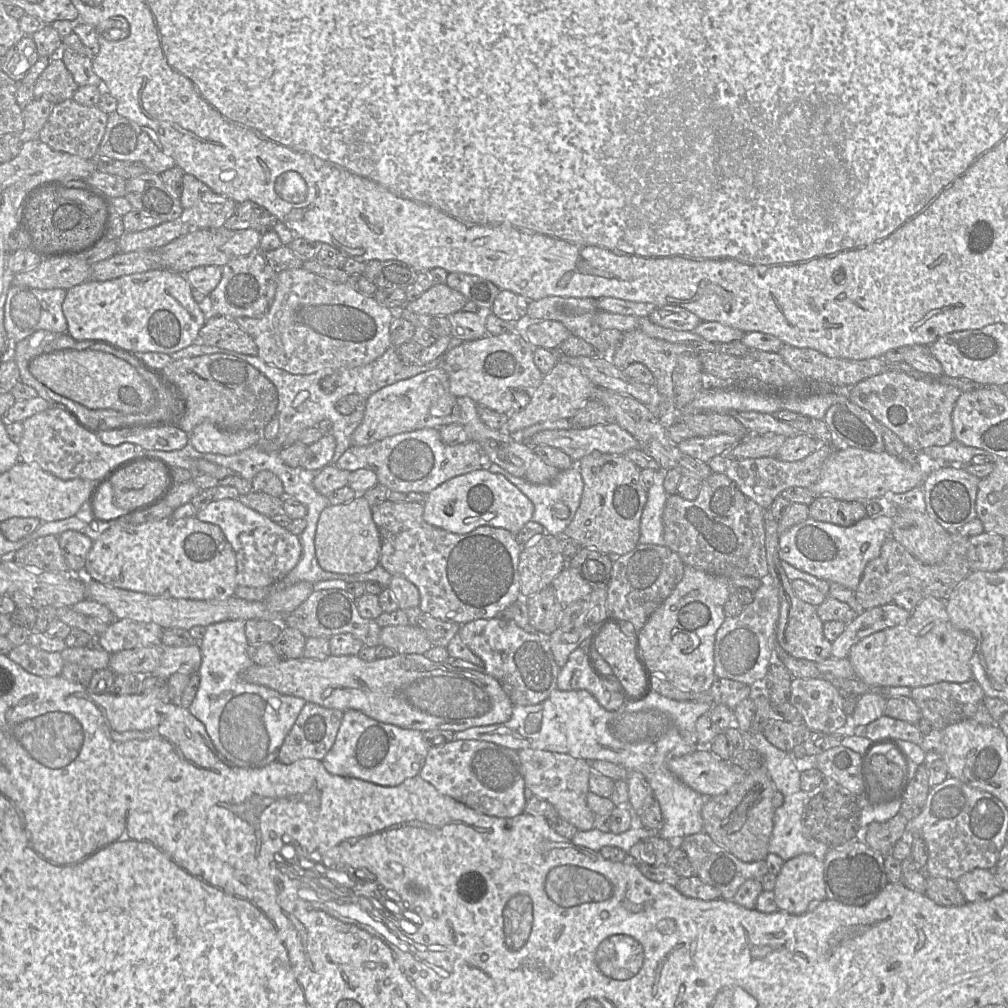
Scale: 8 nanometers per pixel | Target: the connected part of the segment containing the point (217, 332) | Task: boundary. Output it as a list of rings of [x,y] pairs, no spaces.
[[[215,315],[207,319],[199,331],[198,341],[206,346],[216,346],[244,355],[258,355],[253,338],[234,319],[226,316]]]

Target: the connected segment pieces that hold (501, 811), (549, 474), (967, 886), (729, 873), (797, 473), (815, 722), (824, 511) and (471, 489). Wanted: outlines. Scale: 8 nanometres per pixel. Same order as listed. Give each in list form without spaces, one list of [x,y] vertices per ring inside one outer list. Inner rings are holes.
[[[455,740],[441,746],[430,746],[424,765],[419,773],[419,776],[423,780],[427,781],[432,786],[434,786],[437,789],[437,791],[440,792],[441,794],[448,796],[454,799],[455,801],[481,814],[487,816],[499,817],[499,818],[510,818],[524,812],[524,808],[526,805],[526,799],[524,794],[526,786],[525,786],[525,781],[523,776],[523,768],[518,753],[515,750],[496,745],[491,742],[480,741],[480,740]]]
[[[442,367],[419,373],[374,392],[367,399],[364,417],[351,436],[351,446],[366,446],[396,434],[424,428],[439,429],[448,424],[461,425],[469,439],[477,442],[492,463],[533,484],[553,482],[560,470],[547,464],[526,442],[517,442],[505,430],[492,430],[480,419],[477,404],[469,397],[456,397],[449,389],[449,378]]]
[[[976,868],[956,880],[967,902],[990,900],[1004,890],[997,884],[993,870]]]
[[[700,832],[688,835],[678,841],[679,847],[685,851],[690,863],[698,876],[704,883],[717,889],[721,898],[732,900],[739,887],[747,880],[761,881],[768,871],[765,860],[744,862],[718,845],[707,833]]]
[[[820,444],[814,453],[795,462],[782,461],[776,457],[733,460],[725,474],[736,483],[744,495],[768,510],[784,490],[790,487],[811,487],[817,481],[823,463],[834,449],[831,444]]]
[[[793,678],[789,702],[800,712],[811,731],[835,732],[849,726],[849,716],[843,710],[843,699],[837,686],[824,679]]]
[[[822,495],[809,506],[809,518],[849,527],[867,516],[865,502],[845,501]]]
[[[474,470],[453,477],[425,496],[423,519],[433,526],[454,534],[467,534],[479,526],[503,528],[518,533],[532,520],[532,501],[501,474]]]

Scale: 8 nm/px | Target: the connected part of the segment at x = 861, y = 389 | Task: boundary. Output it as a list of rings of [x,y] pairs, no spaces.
[[[886,371],[866,378],[847,391],[847,398],[867,410],[915,451],[945,446],[954,440],[952,411],[962,391],[937,381],[915,379],[903,372]]]

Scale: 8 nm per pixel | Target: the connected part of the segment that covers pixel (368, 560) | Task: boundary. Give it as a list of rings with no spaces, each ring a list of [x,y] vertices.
[[[363,495],[348,503],[324,508],[317,523],[314,543],[318,564],[328,572],[361,574],[380,564],[380,535],[372,519],[371,507]]]

